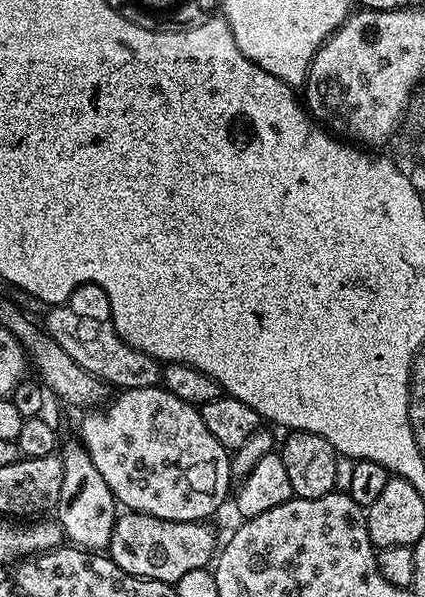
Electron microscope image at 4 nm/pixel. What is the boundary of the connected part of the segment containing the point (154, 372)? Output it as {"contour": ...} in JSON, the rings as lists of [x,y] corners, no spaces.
{"contour":[[[60,303],[57,309],[49,308],[43,314],[42,325],[48,334],[78,363],[78,367],[86,367],[90,375],[102,379],[105,385],[115,387],[117,390],[145,389],[148,386],[157,386],[160,380],[161,364],[152,356],[130,347],[118,335],[118,331],[112,326],[111,320],[100,317],[91,317],[88,313],[79,313],[76,309],[67,309],[67,304]]]}

